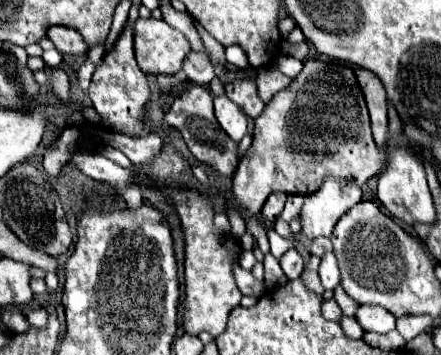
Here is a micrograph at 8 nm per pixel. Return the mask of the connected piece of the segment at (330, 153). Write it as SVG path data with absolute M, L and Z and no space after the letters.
M304 61L300 75L272 97L254 123L254 141L234 173L234 203L246 217L258 217L264 201L274 191L304 195L314 193L324 175L348 177L366 183L386 163L370 133L364 93L354 69L346 63Z

